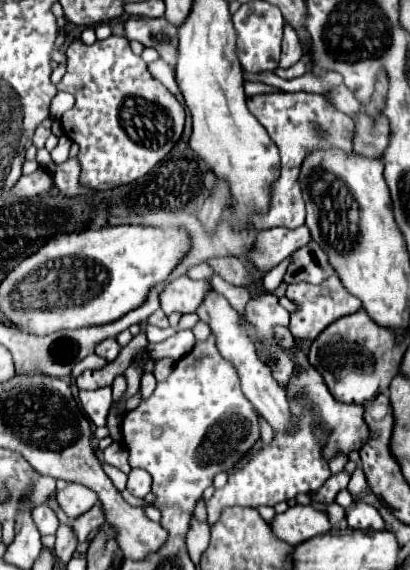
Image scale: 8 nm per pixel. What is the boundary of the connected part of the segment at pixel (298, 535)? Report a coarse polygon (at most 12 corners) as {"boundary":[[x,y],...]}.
{"boundary":[[292,506],[270,522],[280,540],[296,546],[332,526],[312,506]]}

